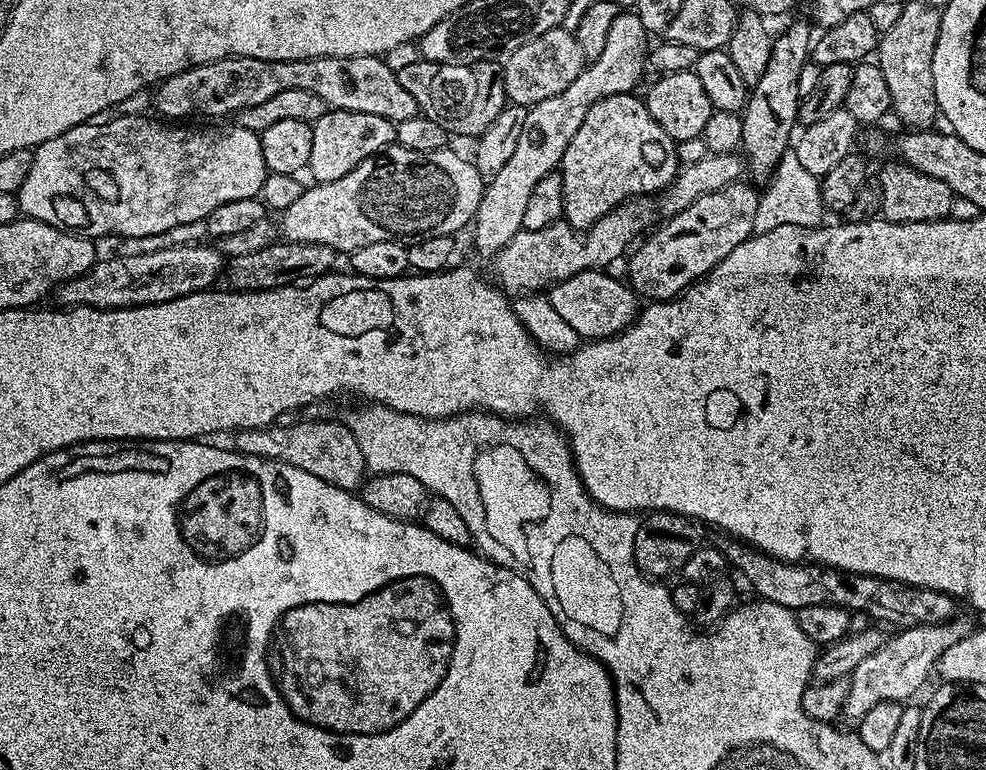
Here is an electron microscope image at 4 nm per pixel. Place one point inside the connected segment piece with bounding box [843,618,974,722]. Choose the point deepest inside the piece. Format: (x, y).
(895, 671)

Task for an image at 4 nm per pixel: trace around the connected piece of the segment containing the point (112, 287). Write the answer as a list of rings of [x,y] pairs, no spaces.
[[[208,242],[193,244],[169,243],[168,248],[153,252],[136,252],[133,256],[112,256],[96,263],[78,278],[68,280],[55,289],[55,303],[70,308],[133,308],[170,302],[186,294],[206,292],[226,272],[226,257],[219,247]]]

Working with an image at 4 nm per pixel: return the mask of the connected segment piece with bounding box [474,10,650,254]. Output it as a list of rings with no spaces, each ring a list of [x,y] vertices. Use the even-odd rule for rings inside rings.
[[[621,10],[618,18],[614,18],[614,23],[610,25],[610,34],[606,34],[606,50],[602,50],[598,59],[591,61],[582,70],[582,74],[578,74],[578,78],[574,78],[574,82],[570,82],[570,86],[562,90],[562,94],[554,94],[554,98],[546,98],[546,102],[538,102],[528,108],[526,122],[522,122],[522,134],[518,138],[514,155],[506,161],[506,166],[502,166],[502,170],[498,170],[498,174],[494,174],[484,185],[484,193],[474,217],[478,251],[495,254],[502,246],[506,246],[510,238],[514,238],[514,234],[522,231],[522,214],[526,214],[526,202],[530,202],[530,194],[534,186],[542,182],[542,178],[553,175],[559,169],[562,154],[566,146],[570,146],[570,138],[578,134],[578,126],[582,126],[582,118],[586,118],[586,110],[602,98],[631,93],[635,89],[632,87],[643,78],[644,64],[646,68],[646,57],[650,52],[648,40],[650,34],[646,26],[642,26],[642,18],[635,10]]]

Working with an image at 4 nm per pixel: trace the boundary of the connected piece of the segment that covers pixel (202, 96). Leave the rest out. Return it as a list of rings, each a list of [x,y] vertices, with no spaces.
[[[228,56],[225,60],[194,66],[161,80],[155,85],[154,93],[161,117],[172,122],[184,122],[187,116],[235,117],[242,110],[266,102],[266,98],[274,98],[278,90],[310,90],[318,94],[329,109],[378,114],[378,118],[386,118],[393,124],[418,115],[413,96],[402,87],[402,82],[398,82],[396,72],[378,56],[319,56],[309,60]]]

